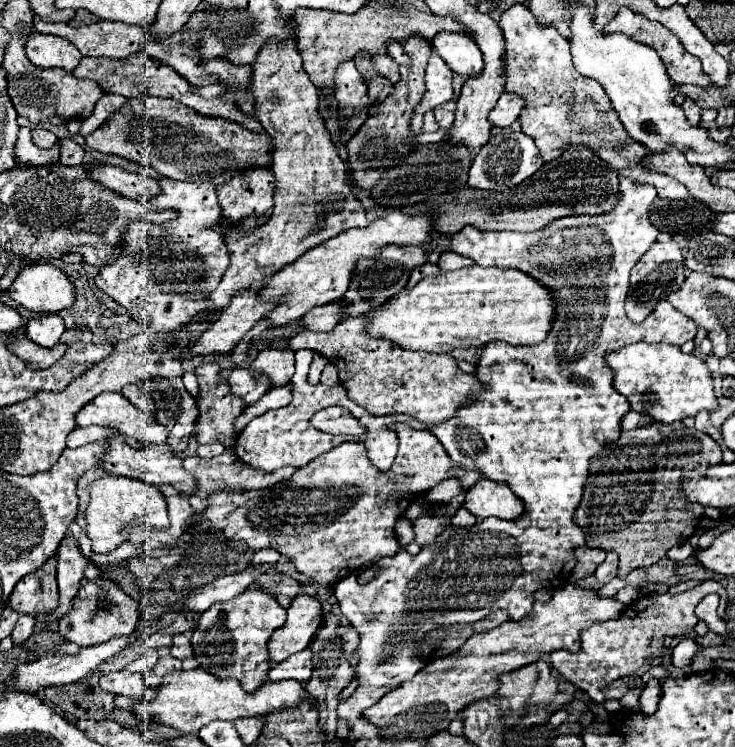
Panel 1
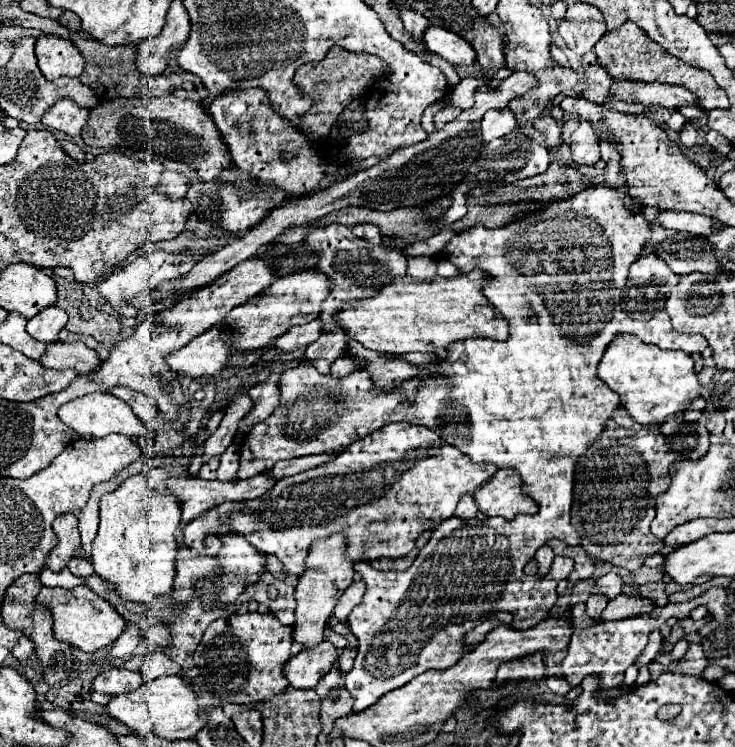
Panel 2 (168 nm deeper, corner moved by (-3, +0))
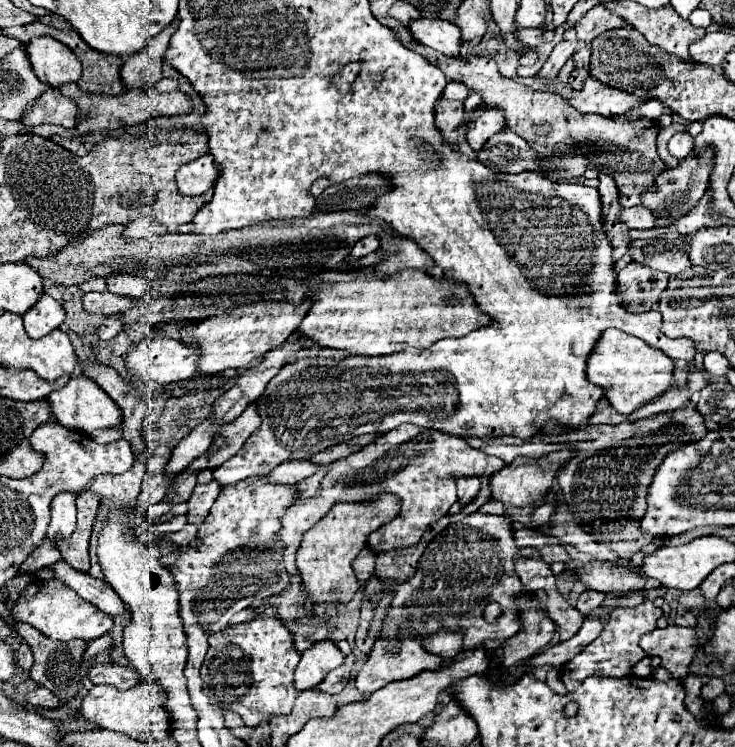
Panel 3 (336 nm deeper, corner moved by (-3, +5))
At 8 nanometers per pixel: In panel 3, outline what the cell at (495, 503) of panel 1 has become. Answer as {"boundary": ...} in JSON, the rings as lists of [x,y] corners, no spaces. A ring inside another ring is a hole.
{"boundary":[[[562,448],[538,460],[536,458],[516,458],[512,464],[504,466],[500,472],[490,476],[488,484],[492,486],[492,500],[498,500],[506,506],[526,506],[526,504],[546,498],[548,490],[554,486],[558,466],[562,466],[562,462],[570,462],[570,458],[574,458],[574,448]]]}

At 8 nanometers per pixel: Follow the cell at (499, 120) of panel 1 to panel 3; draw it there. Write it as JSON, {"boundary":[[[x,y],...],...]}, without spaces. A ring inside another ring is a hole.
{"boundary":[[[490,108],[484,110],[482,116],[478,116],[472,124],[472,128],[468,130],[468,144],[472,146],[474,152],[478,152],[482,148],[482,144],[496,132],[504,130],[504,112],[498,108]]]}

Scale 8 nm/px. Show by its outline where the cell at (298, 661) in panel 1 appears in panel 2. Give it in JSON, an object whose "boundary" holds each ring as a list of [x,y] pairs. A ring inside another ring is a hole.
{"boundary":[[[322,641],[312,649],[302,649],[286,663],[286,679],[294,689],[314,689],[316,683],[330,671],[338,657],[338,649]]]}

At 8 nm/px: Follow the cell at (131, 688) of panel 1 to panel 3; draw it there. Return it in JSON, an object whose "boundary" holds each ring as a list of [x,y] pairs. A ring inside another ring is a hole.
{"boundary":[[[96,664],[90,668],[90,680],[94,684],[110,684],[116,690],[128,690],[140,682],[140,676],[134,674],[134,670],[128,666]]]}

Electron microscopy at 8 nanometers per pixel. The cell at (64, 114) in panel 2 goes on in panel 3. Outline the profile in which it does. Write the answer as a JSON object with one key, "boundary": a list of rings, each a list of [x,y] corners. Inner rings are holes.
{"boundary":[[[48,88],[32,106],[30,112],[24,112],[20,118],[22,124],[58,124],[64,128],[76,126],[76,104],[70,98],[64,98],[60,90]]]}

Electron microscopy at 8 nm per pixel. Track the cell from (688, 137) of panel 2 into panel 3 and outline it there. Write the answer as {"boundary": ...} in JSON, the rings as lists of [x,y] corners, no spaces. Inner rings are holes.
{"boundary":[[[676,132],[668,142],[668,150],[676,160],[684,160],[692,154],[692,136],[686,132]]]}

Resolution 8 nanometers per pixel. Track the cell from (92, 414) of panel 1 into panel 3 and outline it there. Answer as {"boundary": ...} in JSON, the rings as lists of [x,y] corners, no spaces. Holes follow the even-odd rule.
{"boundary":[[[74,374],[66,386],[54,390],[48,398],[50,404],[50,412],[56,418],[58,424],[70,428],[70,430],[82,430],[86,434],[98,430],[98,428],[116,428],[122,422],[122,414],[120,408],[114,406],[114,402],[104,394],[104,390],[90,378],[86,378],[86,374]]]}

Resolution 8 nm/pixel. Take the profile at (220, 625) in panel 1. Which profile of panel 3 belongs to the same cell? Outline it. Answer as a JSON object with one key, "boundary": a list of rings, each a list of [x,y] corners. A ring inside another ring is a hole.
{"boundary":[[[256,618],[252,622],[228,626],[210,636],[210,648],[200,668],[202,690],[224,710],[242,716],[246,726],[258,726],[272,716],[290,714],[298,696],[294,688],[294,670],[300,654],[292,634],[278,618]]]}

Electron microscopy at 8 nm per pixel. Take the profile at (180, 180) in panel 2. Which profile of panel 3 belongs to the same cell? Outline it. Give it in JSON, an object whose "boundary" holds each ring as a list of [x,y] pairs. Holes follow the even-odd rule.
{"boundary":[[[204,154],[178,170],[176,184],[184,196],[200,196],[214,188],[214,178],[218,178],[218,166],[214,166],[214,156]]]}

